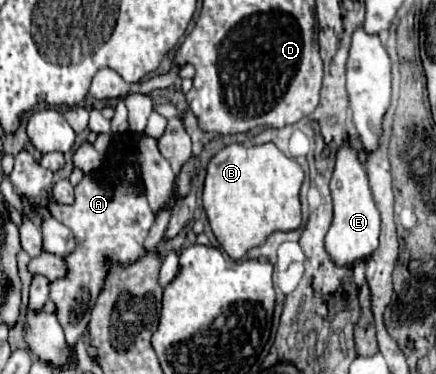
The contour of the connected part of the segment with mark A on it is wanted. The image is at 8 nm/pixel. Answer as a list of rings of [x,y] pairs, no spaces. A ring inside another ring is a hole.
[[[113,139],[111,141],[111,149],[109,149],[109,157],[107,157],[107,163],[93,173],[85,173],[83,179],[75,185],[75,201],[71,205],[61,205],[53,199],[47,201],[47,211],[57,219],[61,221],[63,225],[67,225],[75,239],[77,239],[77,247],[73,253],[65,255],[63,261],[67,265],[67,273],[63,279],[55,279],[51,281],[51,293],[49,293],[49,299],[57,305],[57,319],[65,331],[65,339],[69,343],[69,347],[73,347],[75,351],[75,345],[77,341],[85,335],[87,331],[87,325],[89,325],[89,315],[91,315],[91,309],[95,307],[95,301],[97,297],[101,295],[103,287],[105,287],[105,279],[111,271],[111,267],[115,265],[129,265],[129,263],[135,263],[141,253],[143,253],[143,241],[145,241],[145,235],[149,233],[153,221],[155,221],[155,215],[147,203],[147,195],[141,191],[139,187],[139,177],[137,179],[129,179],[127,177],[127,171],[125,171],[125,153],[133,151],[133,141],[129,139]]]

